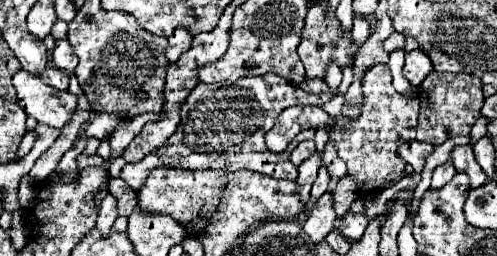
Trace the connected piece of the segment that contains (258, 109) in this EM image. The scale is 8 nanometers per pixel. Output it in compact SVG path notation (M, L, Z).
M265 74L265 76L253 76L253 78L241 78L233 82L231 86L217 86L217 84L199 84L191 98L187 98L185 106L181 108L181 124L175 130L175 134L165 142L163 148L157 152L145 156L137 164L125 164L121 170L121 178L133 188L139 190L145 184L147 174L151 174L153 168L173 164L181 166L183 170L253 170L259 174L267 174L271 178L283 178L283 180L295 180L297 168L289 162L291 152L295 146L303 140L311 140L315 130L301 132L291 146L281 152L273 154L265 146L265 134L273 128L277 116L297 104L315 104L321 106L323 102L331 100L331 94L309 94L291 82L283 80L277 74Z

